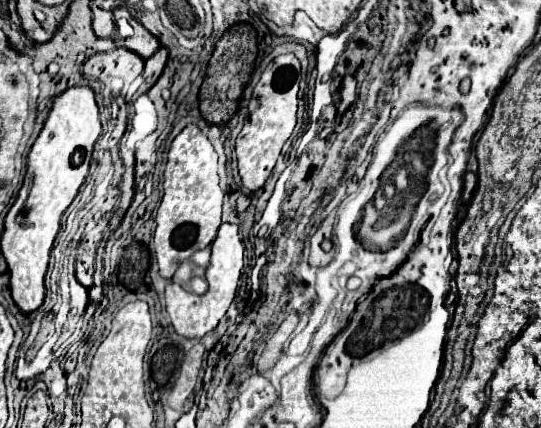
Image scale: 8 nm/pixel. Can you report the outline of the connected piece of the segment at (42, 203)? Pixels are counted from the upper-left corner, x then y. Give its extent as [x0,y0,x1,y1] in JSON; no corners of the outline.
[1,85,99,313]

